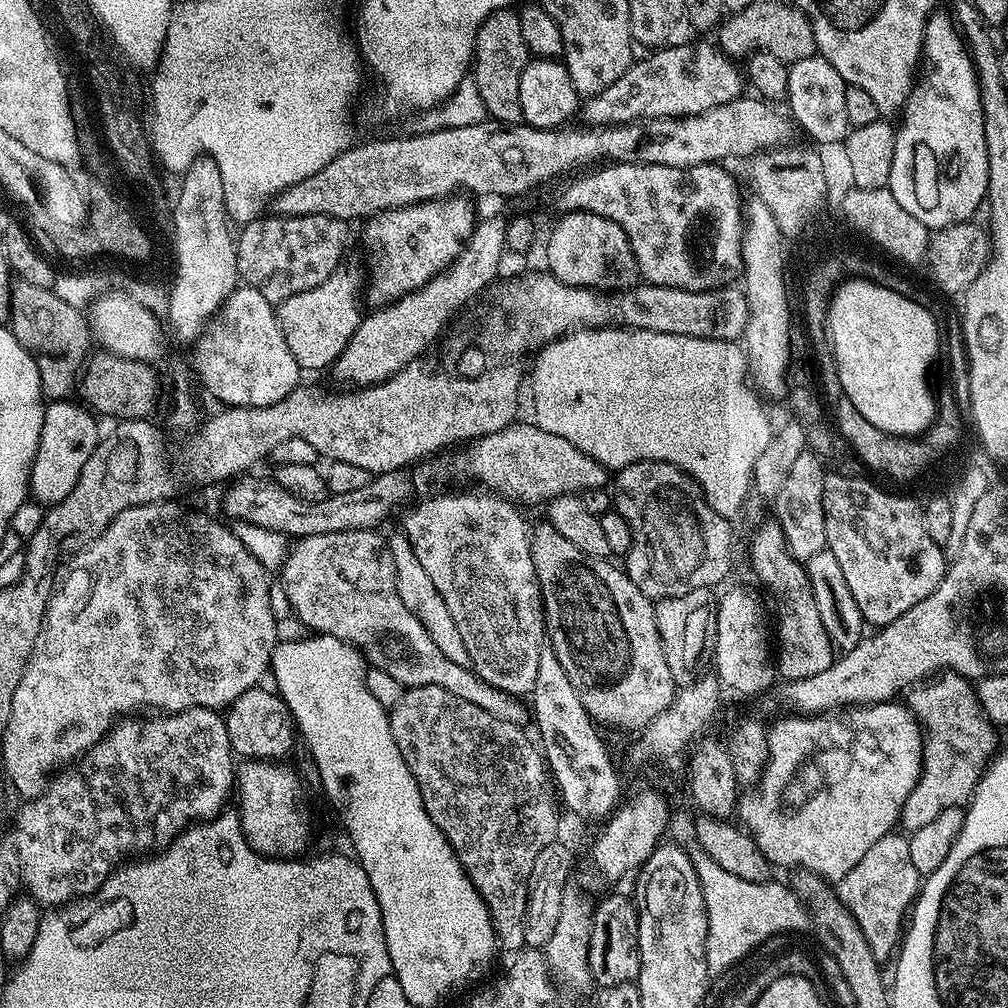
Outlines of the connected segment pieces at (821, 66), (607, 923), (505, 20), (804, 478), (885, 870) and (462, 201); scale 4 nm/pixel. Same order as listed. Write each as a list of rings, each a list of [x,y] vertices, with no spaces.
[[[822,55],[793,60],[788,64],[787,111],[798,125],[799,131],[801,128],[810,139],[816,140],[812,142],[817,145],[838,143],[848,135],[850,125],[846,118],[847,89],[848,85],[842,74],[838,74],[838,70],[834,70],[834,66],[830,66],[830,62],[826,62]]]
[[[608,896],[592,910],[592,929],[588,943],[588,965],[593,981],[600,986],[615,986],[635,981],[640,974],[638,918],[636,905],[624,896]]]
[[[513,9],[492,12],[482,22],[476,35],[474,79],[482,102],[486,102],[488,116],[501,124],[519,124],[523,121],[522,101],[518,98],[518,81],[527,66],[530,53],[522,42],[522,22]]]
[[[805,450],[795,459],[794,466],[790,466],[790,474],[786,474],[784,488],[777,494],[775,523],[780,525],[784,535],[784,546],[794,559],[806,562],[818,554],[818,550],[826,547],[826,522],[822,510],[822,482],[826,475],[826,468],[820,465],[817,453]]]
[[[889,834],[874,842],[874,846],[862,854],[862,862],[838,881],[840,899],[858,922],[870,950],[881,962],[887,961],[887,956],[891,957],[901,943],[906,917],[922,887],[921,874],[914,870],[914,862],[910,862],[907,839],[896,835]]]
[[[453,194],[443,200],[391,208],[363,221],[364,240],[372,251],[372,282],[366,286],[366,300],[372,308],[393,304],[451,266],[478,223],[471,202],[467,195]]]

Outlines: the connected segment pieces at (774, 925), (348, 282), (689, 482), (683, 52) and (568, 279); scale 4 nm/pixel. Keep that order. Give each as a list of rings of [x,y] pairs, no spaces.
[[[697,851],[692,856],[692,865],[698,876],[702,898],[708,919],[706,938],[706,962],[709,973],[724,972],[731,964],[736,964],[751,948],[759,946],[763,940],[771,938],[775,932],[800,932],[811,927],[811,915],[799,896],[791,887],[765,882],[746,882],[722,870],[714,858]]]
[[[341,266],[336,268],[314,290],[302,290],[302,294],[294,294],[281,304],[275,305],[278,326],[281,327],[282,338],[294,354],[294,362],[302,370],[308,368],[316,372],[319,368],[331,369],[336,359],[346,350],[354,330],[358,330],[362,319],[362,282],[360,276],[352,268]]]
[[[643,460],[619,469],[615,473],[610,491],[615,511],[626,518],[632,535],[632,545],[623,557],[622,567],[628,576],[655,602],[695,588],[712,588],[728,572],[732,564],[732,528],[729,517],[718,514],[706,501],[700,485],[688,473],[665,460]]]
[[[715,43],[712,44],[676,44],[671,46],[661,46],[651,54],[645,60],[637,59],[626,70],[626,74],[622,74],[622,78],[618,78],[614,82],[610,82],[610,86],[606,86],[606,90],[602,90],[598,94],[587,97],[582,104],[582,112],[584,108],[584,120],[583,123],[588,126],[607,126],[610,124],[631,124],[638,120],[649,120],[650,118],[662,118],[663,116],[693,116],[694,114],[702,114],[706,110],[714,110],[714,106],[722,106],[726,102],[736,100],[745,91],[746,80],[740,72],[736,69],[737,61],[733,57],[725,56],[720,51],[719,47]]]
[[[565,212],[559,218],[561,220],[553,226],[552,233],[548,236],[547,271],[557,276],[564,284],[579,288],[600,290],[607,286],[612,290],[624,290],[637,283],[636,258],[632,251],[632,243],[628,241],[628,236],[622,230],[622,226],[593,212]]]

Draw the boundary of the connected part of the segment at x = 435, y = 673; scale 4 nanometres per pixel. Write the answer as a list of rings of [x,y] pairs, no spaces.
[[[363,528],[299,537],[289,547],[284,566],[278,572],[291,615],[296,615],[313,633],[332,636],[338,642],[351,646],[357,653],[364,652],[371,667],[386,670],[386,674],[390,674],[390,678],[402,686],[442,686],[442,690],[450,690],[450,694],[466,698],[466,702],[474,702],[474,706],[482,706],[486,714],[494,714],[494,718],[502,718],[502,722],[527,725],[527,720],[528,723],[530,720],[529,709],[525,705],[523,708],[520,705],[523,703],[517,697],[490,686],[471,667],[463,668],[458,666],[458,662],[450,662],[450,658],[446,658],[438,646],[434,646],[430,634],[426,634],[426,626],[422,626],[422,622],[418,622],[418,618],[406,610],[406,602],[398,598],[394,558],[388,549],[387,539],[383,535],[380,537],[380,534],[379,531]]]

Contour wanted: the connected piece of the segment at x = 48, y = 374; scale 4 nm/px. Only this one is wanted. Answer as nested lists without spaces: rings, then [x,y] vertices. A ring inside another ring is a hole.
[[[17,279],[11,285],[10,327],[14,338],[31,352],[38,366],[40,385],[49,401],[66,400],[75,393],[82,369],[93,347],[94,337],[88,318],[77,315],[70,302],[62,302],[52,288],[34,286]]]

